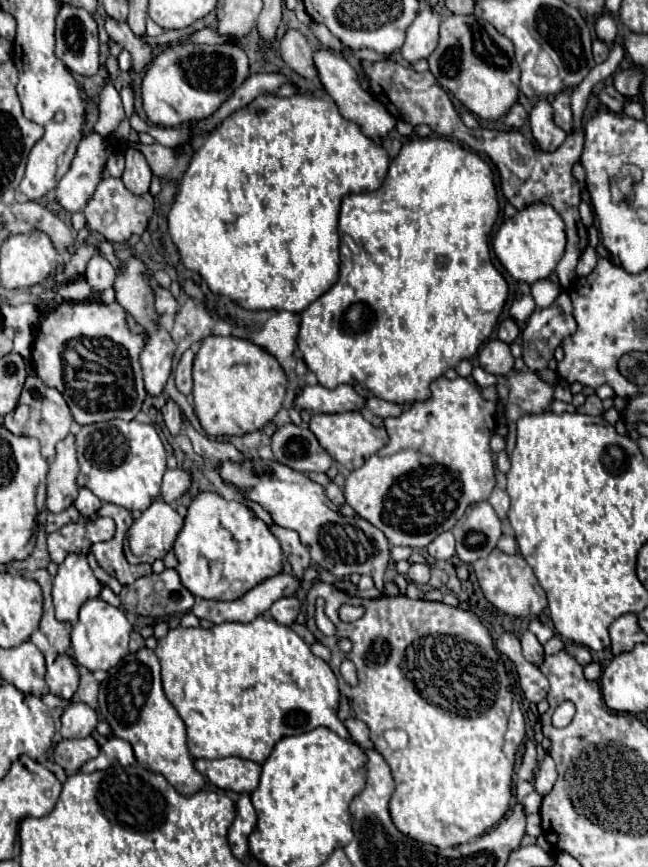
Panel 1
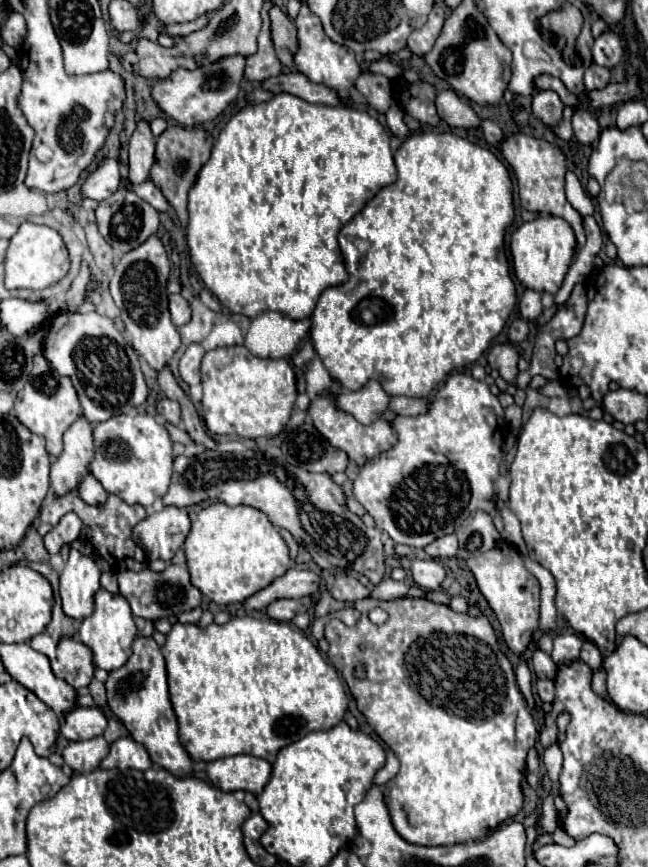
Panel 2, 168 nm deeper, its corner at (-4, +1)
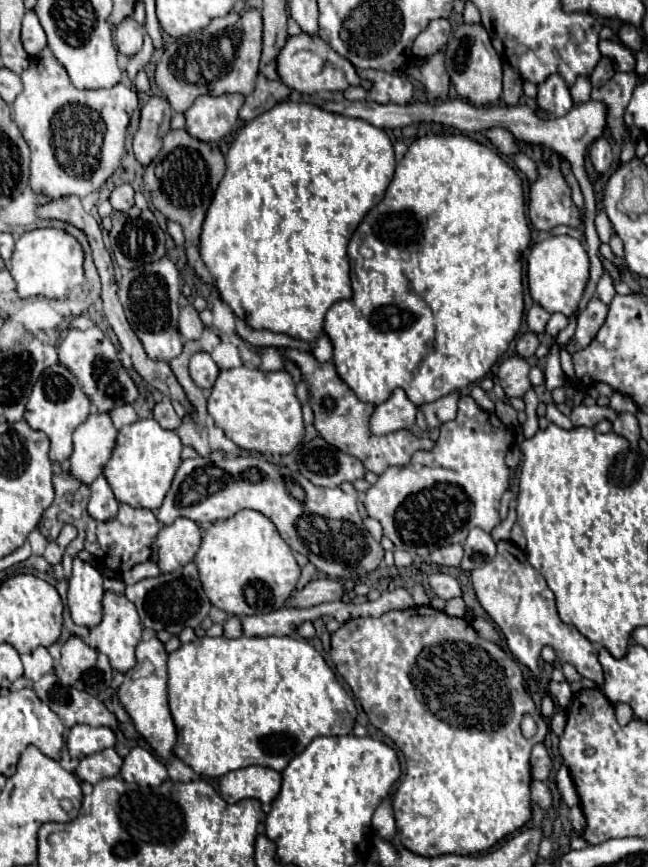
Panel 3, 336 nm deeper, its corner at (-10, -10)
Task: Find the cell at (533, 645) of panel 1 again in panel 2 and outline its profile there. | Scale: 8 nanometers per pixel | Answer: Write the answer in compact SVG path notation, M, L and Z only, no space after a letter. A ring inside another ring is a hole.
M535 650L533 652L533 670L535 670L537 678L549 678L549 680L553 680L555 672L557 672L557 664L543 650Z

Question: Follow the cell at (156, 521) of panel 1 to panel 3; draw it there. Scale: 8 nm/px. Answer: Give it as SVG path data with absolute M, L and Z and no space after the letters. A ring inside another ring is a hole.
M181 517L173 525L163 527L155 543L157 563L161 571L173 573L183 569L189 561L193 561L199 545L201 545L201 529L191 519Z

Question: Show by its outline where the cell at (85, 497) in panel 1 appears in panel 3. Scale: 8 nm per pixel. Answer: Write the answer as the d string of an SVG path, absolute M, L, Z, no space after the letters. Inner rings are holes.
M99 475L91 483L91 499L89 499L89 515L95 521L109 521L115 519L119 509L119 501L115 499L105 475Z

